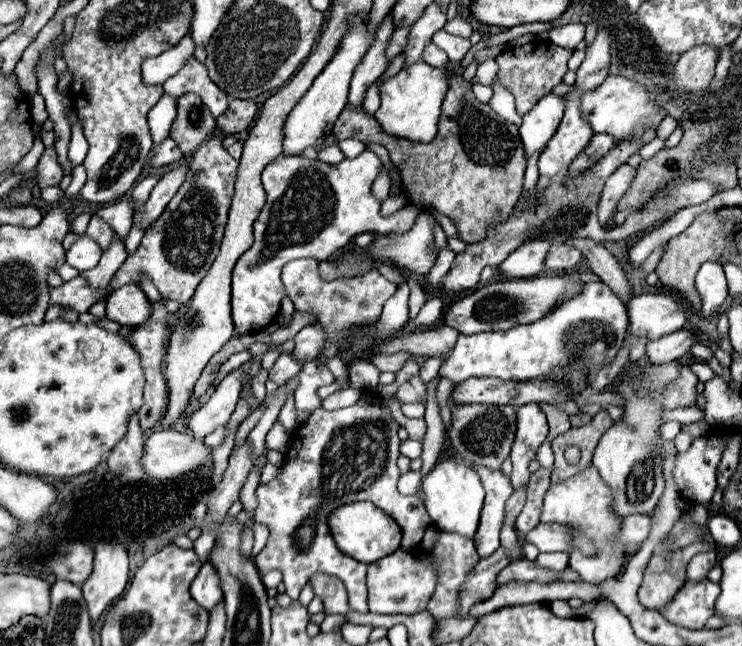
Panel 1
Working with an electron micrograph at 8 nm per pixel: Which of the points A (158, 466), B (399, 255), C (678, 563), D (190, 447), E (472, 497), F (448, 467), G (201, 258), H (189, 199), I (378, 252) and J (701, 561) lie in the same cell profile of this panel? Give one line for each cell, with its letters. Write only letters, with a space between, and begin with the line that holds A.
A D
B I
C
E F
G H
J

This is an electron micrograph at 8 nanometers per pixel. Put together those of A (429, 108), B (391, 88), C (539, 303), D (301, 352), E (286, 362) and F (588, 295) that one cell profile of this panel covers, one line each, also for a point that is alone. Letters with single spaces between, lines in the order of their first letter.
A B
C
D
E
F

